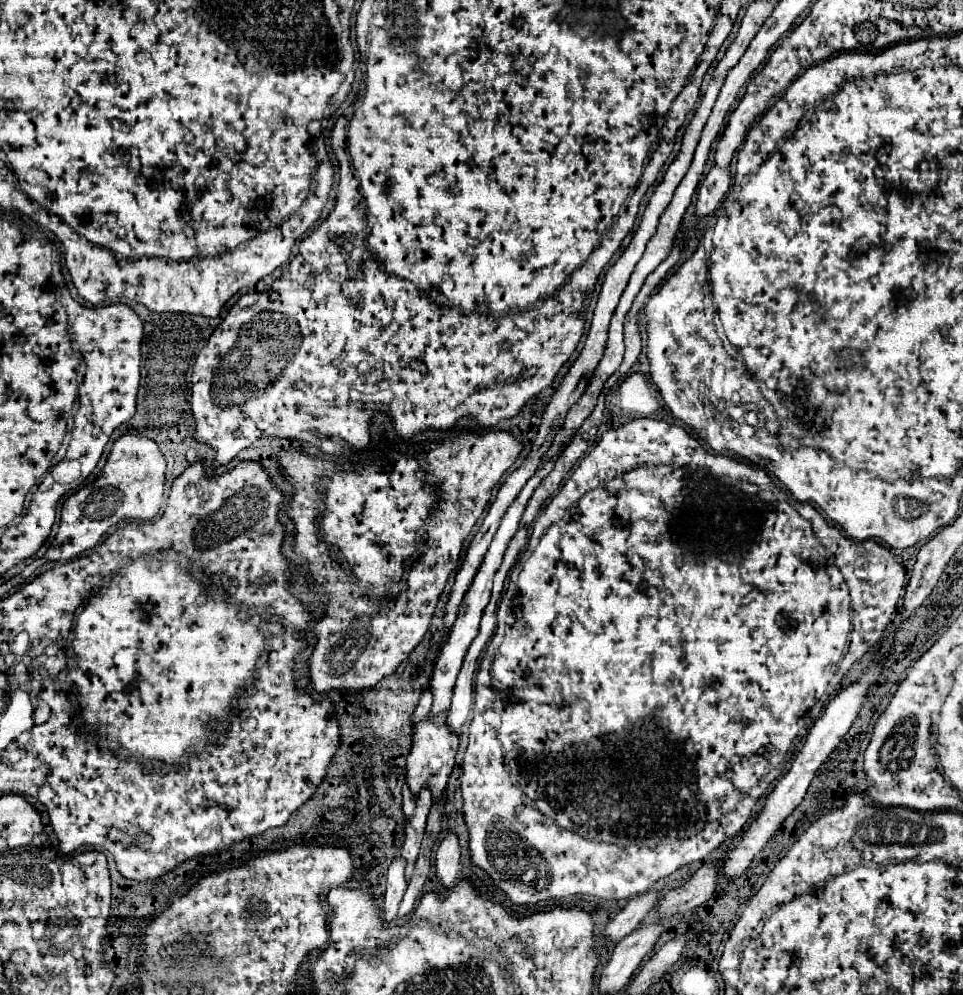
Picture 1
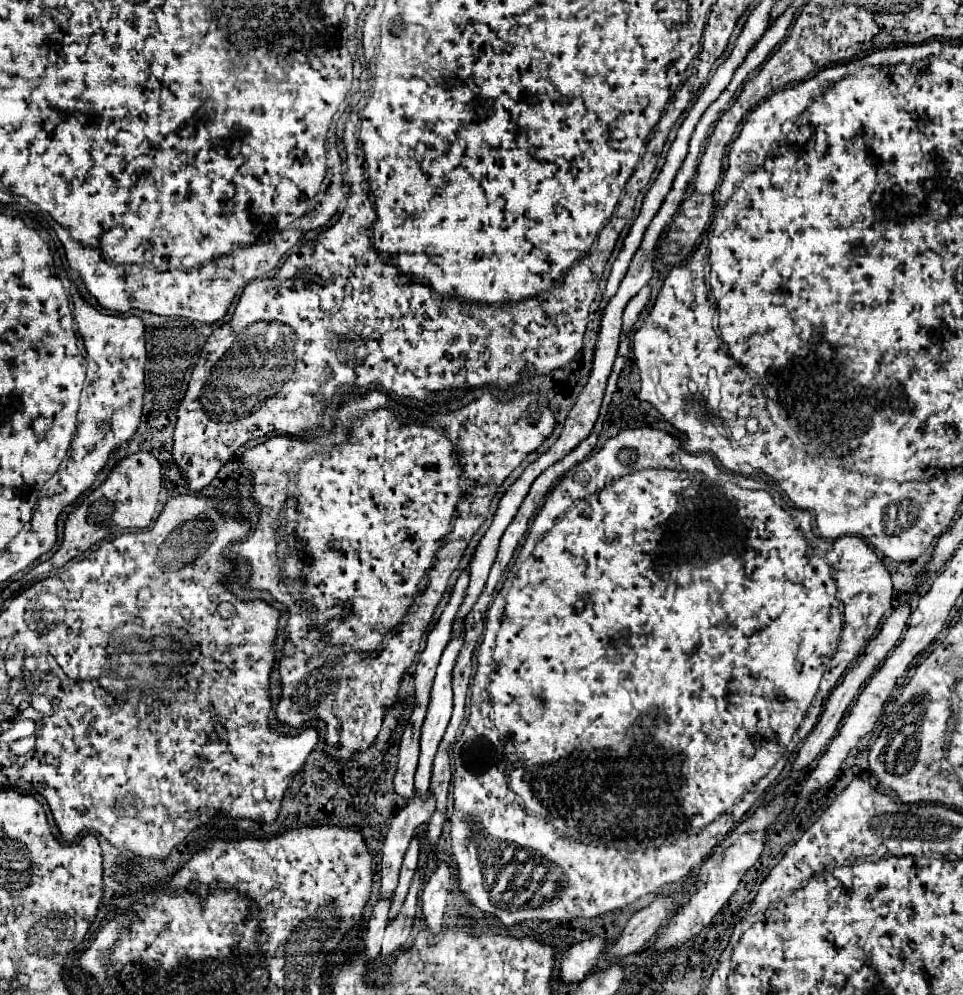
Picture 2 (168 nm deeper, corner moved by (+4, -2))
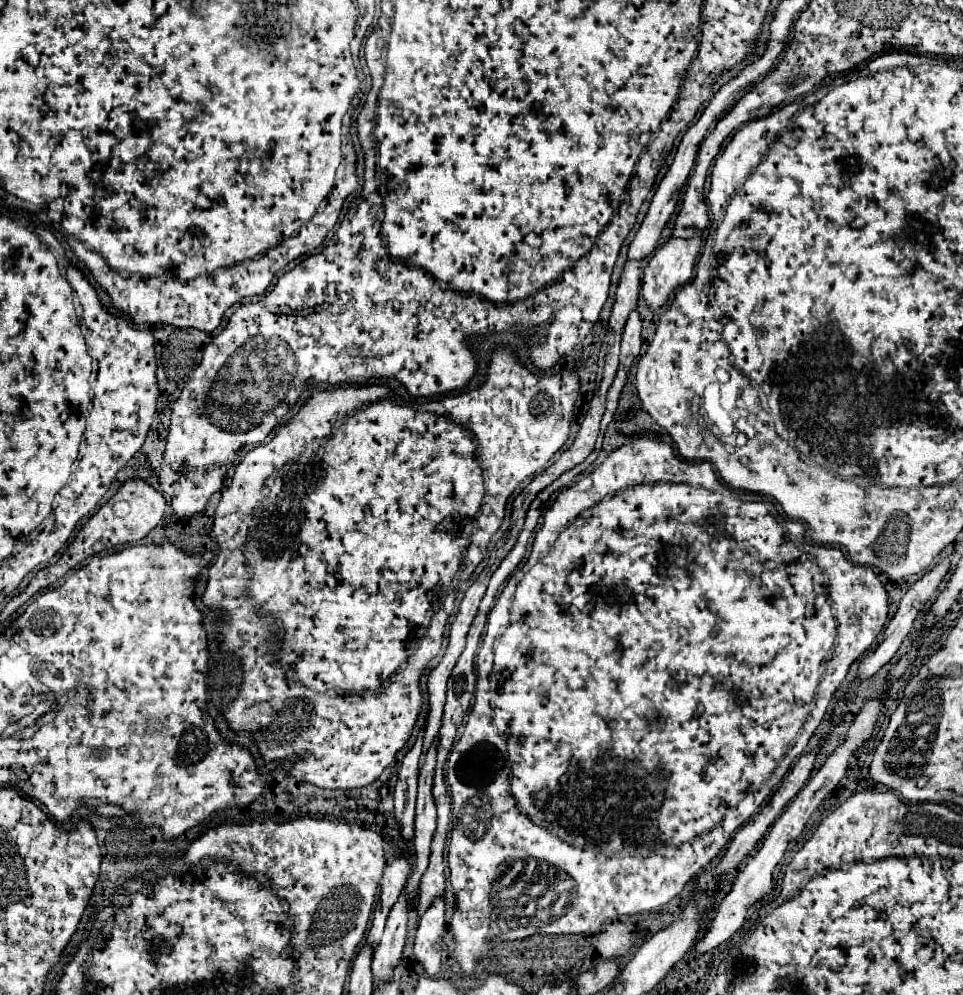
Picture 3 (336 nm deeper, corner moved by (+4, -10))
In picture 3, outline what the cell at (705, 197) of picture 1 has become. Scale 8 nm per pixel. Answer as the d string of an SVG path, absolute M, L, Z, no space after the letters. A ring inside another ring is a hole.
M671 237L649 261L647 269L645 269L645 277L643 277L643 287L641 287L641 295L643 301L647 303L647 307L651 311L659 311L661 307L665 307L671 297L675 295L675 291L679 287L683 287L685 283L689 283L691 273L693 273L693 265L697 259L697 253L701 249L701 237L693 237L693 239L675 239Z

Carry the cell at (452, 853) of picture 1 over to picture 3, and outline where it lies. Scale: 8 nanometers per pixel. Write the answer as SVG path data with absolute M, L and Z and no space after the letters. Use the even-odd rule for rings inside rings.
M435 899L433 907L421 917L415 937L413 959L429 977L435 977L441 969L441 941L445 935L445 903Z

